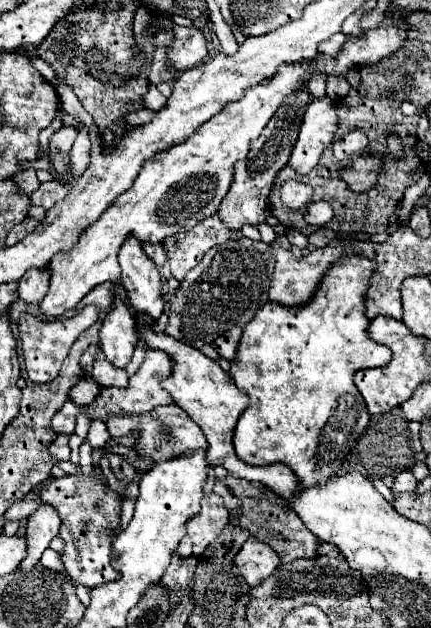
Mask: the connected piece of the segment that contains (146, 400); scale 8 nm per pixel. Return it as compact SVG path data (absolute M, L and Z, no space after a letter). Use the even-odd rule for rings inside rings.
M147 350L145 352L145 360L141 364L141 368L137 370L137 374L133 374L129 378L127 388L105 388L95 400L93 404L89 404L89 416L91 420L107 420L107 416L111 414L143 414L143 412L151 412L157 406L163 404L171 404L171 394L167 390L161 388L161 378L167 378L173 370L173 360L169 360L169 356L165 352L159 350Z

